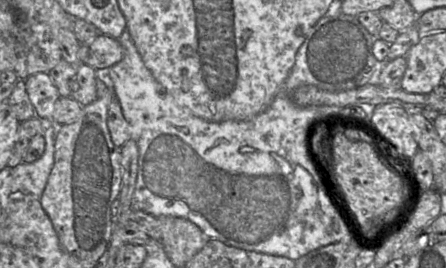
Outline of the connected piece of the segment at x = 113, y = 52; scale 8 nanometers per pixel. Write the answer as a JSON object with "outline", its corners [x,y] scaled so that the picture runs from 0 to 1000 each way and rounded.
{"outline":[[[240,131],[220,134],[202,164],[182,164],[175,213],[182,235],[213,257],[247,254],[276,216],[278,190],[269,157]]]}

